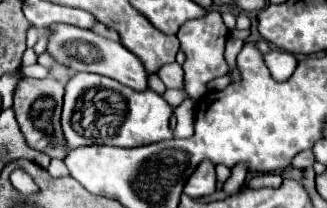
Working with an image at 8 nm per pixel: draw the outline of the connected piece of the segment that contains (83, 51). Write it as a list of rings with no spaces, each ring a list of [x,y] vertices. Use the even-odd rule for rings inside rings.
[[[54,24],[52,30],[54,30],[54,34],[50,36],[48,52],[54,58],[60,58],[60,62],[72,66],[72,70],[102,74],[102,76],[108,76],[134,90],[148,88],[148,72],[146,72],[144,64],[140,62],[140,58],[136,58],[136,54],[132,54],[120,42],[112,42],[104,36],[94,34],[92,30],[84,30],[84,28],[76,28],[76,26],[68,26],[68,24]]]

